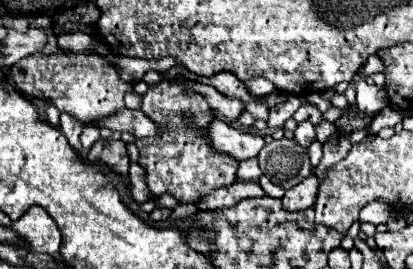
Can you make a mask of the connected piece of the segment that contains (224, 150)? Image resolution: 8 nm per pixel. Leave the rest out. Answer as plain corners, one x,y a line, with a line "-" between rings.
215,118
209,124
205,138
211,148
215,148
221,154
229,154
235,160
247,160
247,158
257,156
265,144
263,136
239,132
219,118

